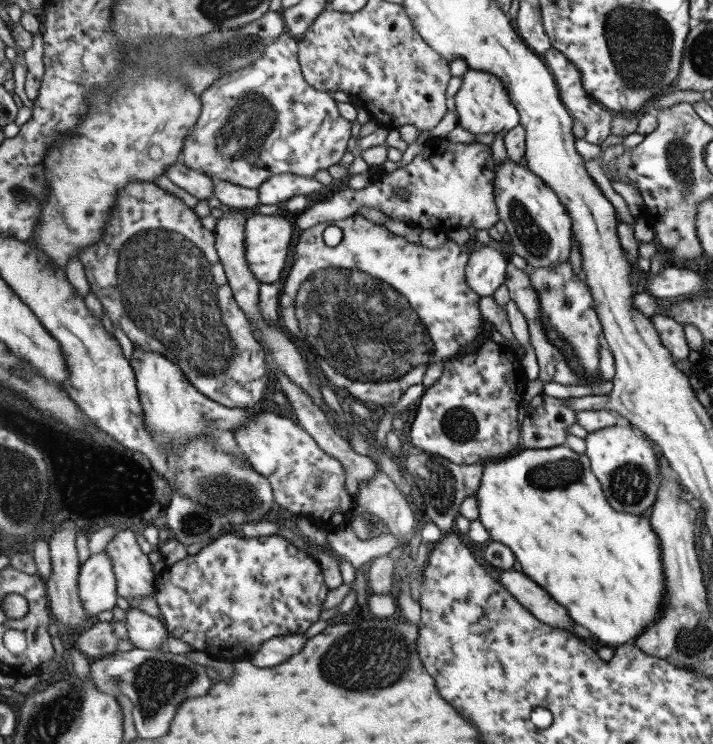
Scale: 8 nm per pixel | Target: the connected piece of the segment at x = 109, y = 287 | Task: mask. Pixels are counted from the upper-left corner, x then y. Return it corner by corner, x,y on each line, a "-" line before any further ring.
134,181
126,190
122,190
118,194
116,200
116,208
114,208
114,216
110,216
110,224
106,224
101,237
88,250
81,252
79,259
84,265
84,272
89,282
90,291
92,291
98,300
102,303
113,325
116,324
122,328
126,336
142,353
148,351
156,351
162,354
166,360
174,362
182,369
185,377
197,388
204,396
214,400
214,402
222,404
228,408
248,409
249,407
258,404
266,392
266,384
270,368
266,364
266,352
258,340
254,336
254,328
250,324
246,313
236,304
236,299
233,295
233,290
230,288
225,270
215,247
215,236
210,230
206,230
202,226
201,220
183,201
166,193
162,188
158,187
154,182

